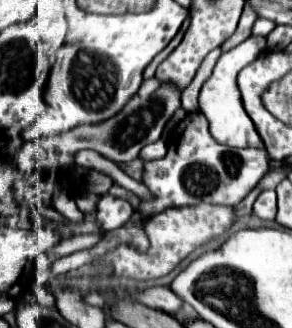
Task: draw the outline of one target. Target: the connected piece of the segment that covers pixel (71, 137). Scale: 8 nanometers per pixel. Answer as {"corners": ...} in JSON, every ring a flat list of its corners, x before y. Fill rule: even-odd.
{"corners":[[153,77,153,79,143,81,139,91,125,105,125,109,119,115,111,117,109,121,103,121,97,125,81,125,81,127,75,127,57,137,45,137,45,139,27,143,21,149,21,155,25,159,29,157,33,165,35,165,35,161,39,161,41,167,45,167,49,171,67,169,67,165,73,165,73,155,81,149,93,149,93,151,101,153,103,157,117,161,117,163,131,161,139,155,139,151,145,145,155,143,161,137,163,127,167,125,167,121,175,115,175,111,179,107,181,107,181,89,173,83,163,83]]}

